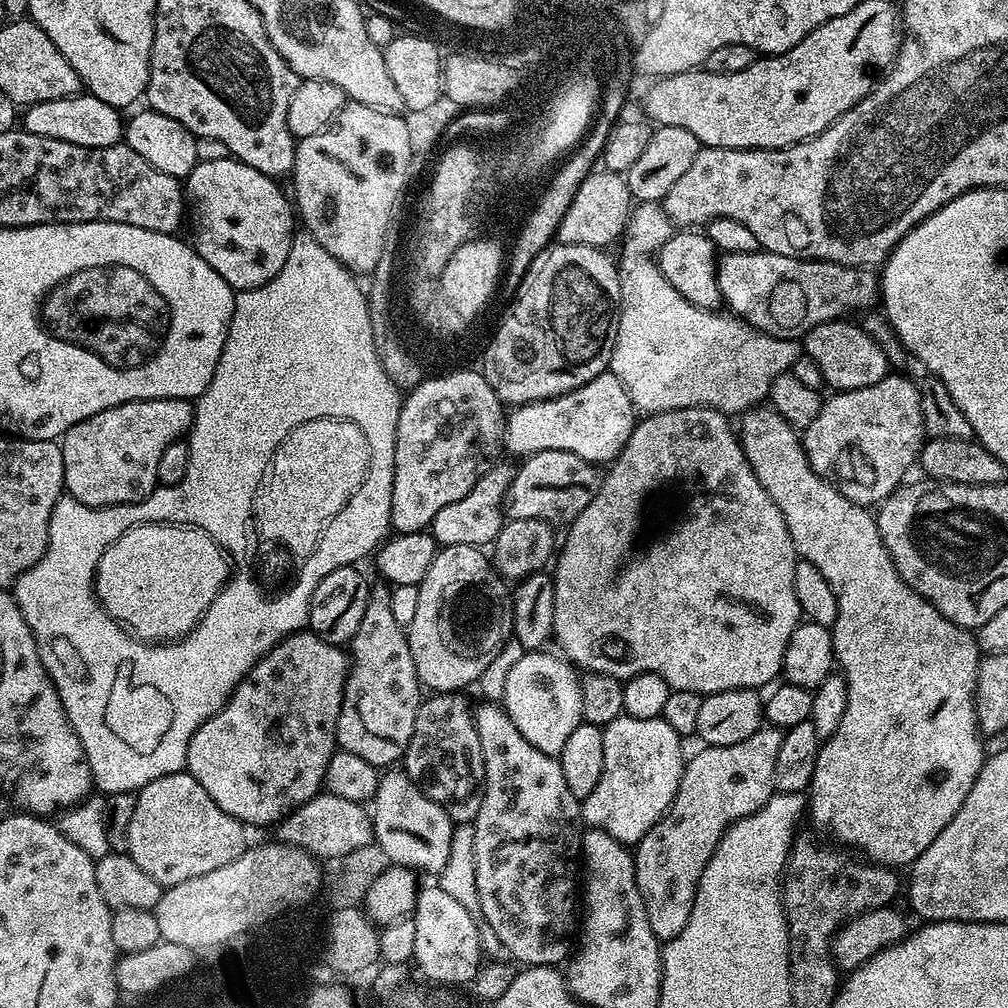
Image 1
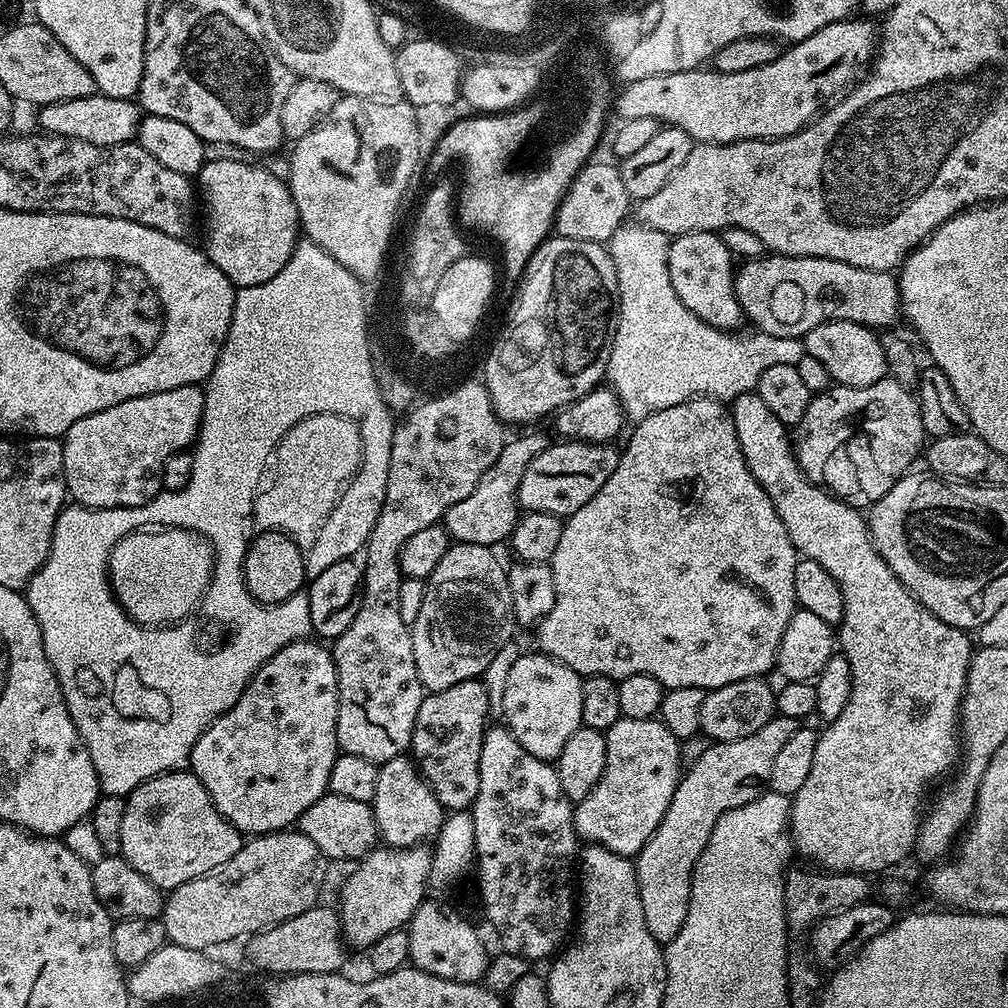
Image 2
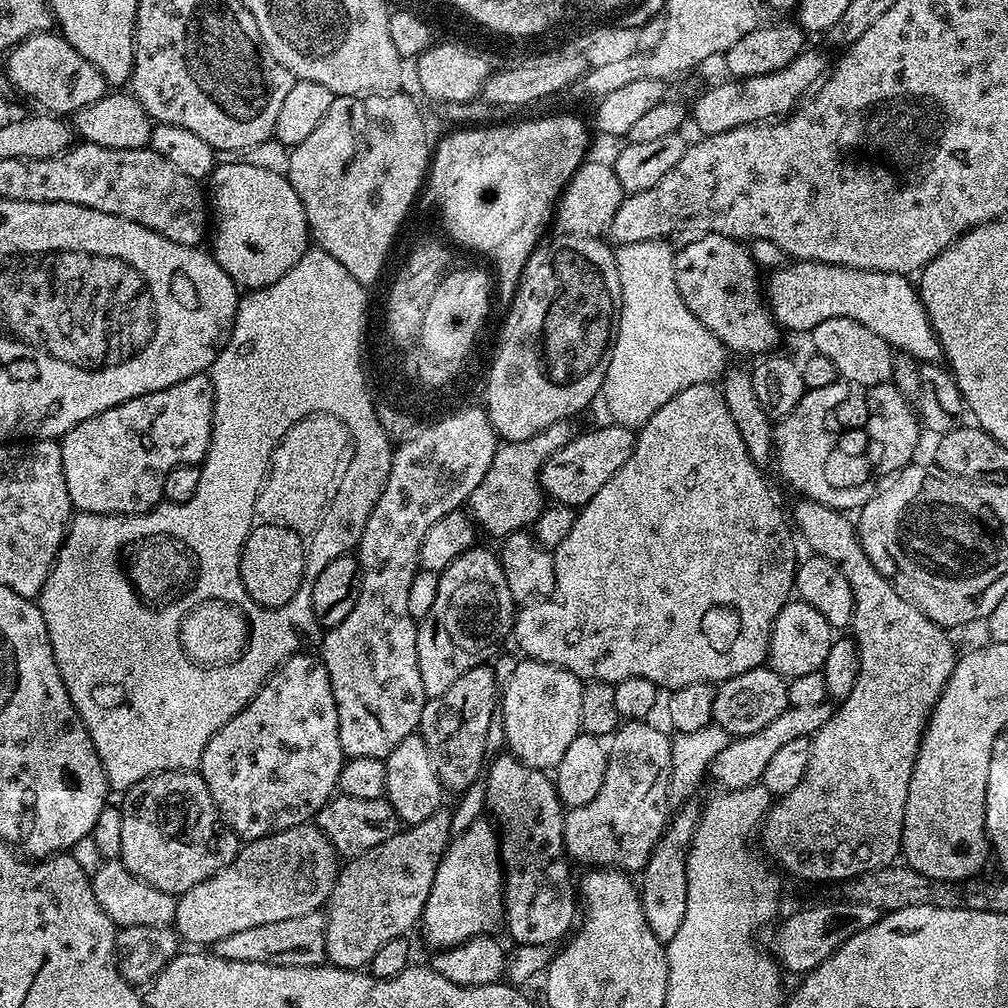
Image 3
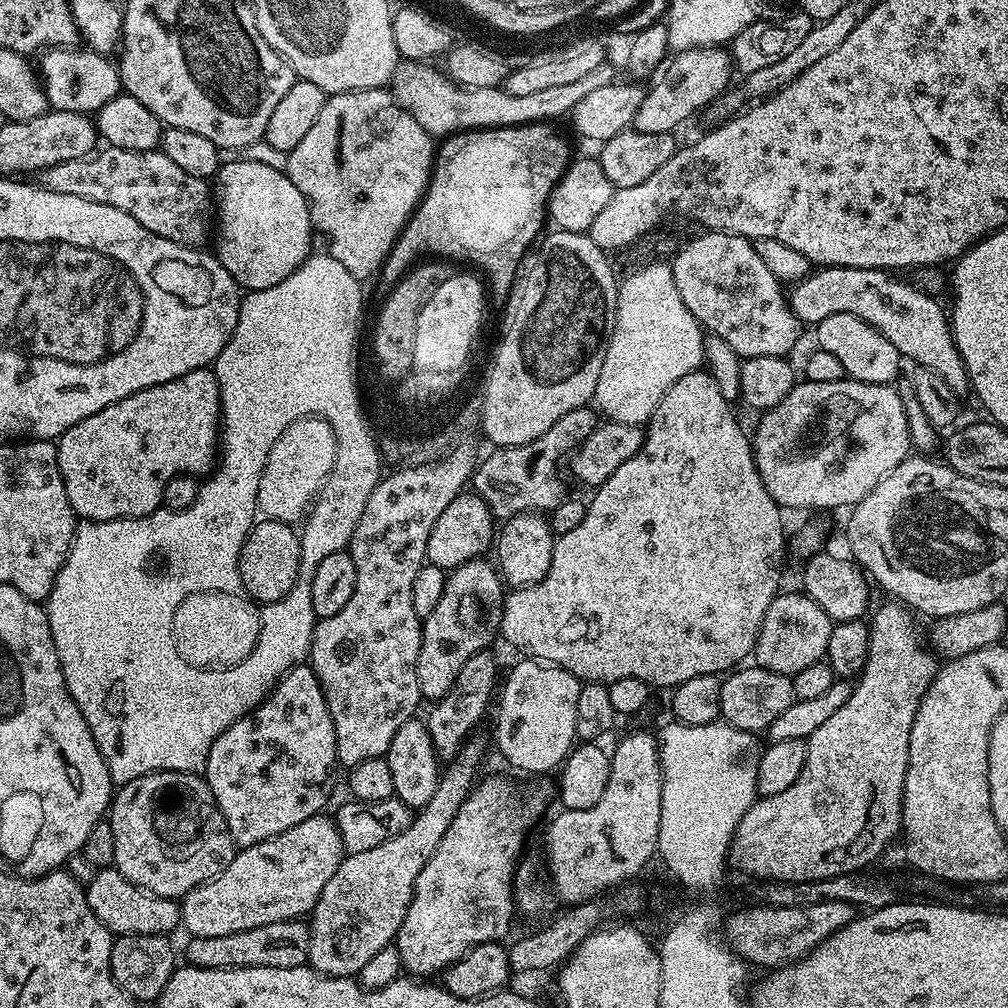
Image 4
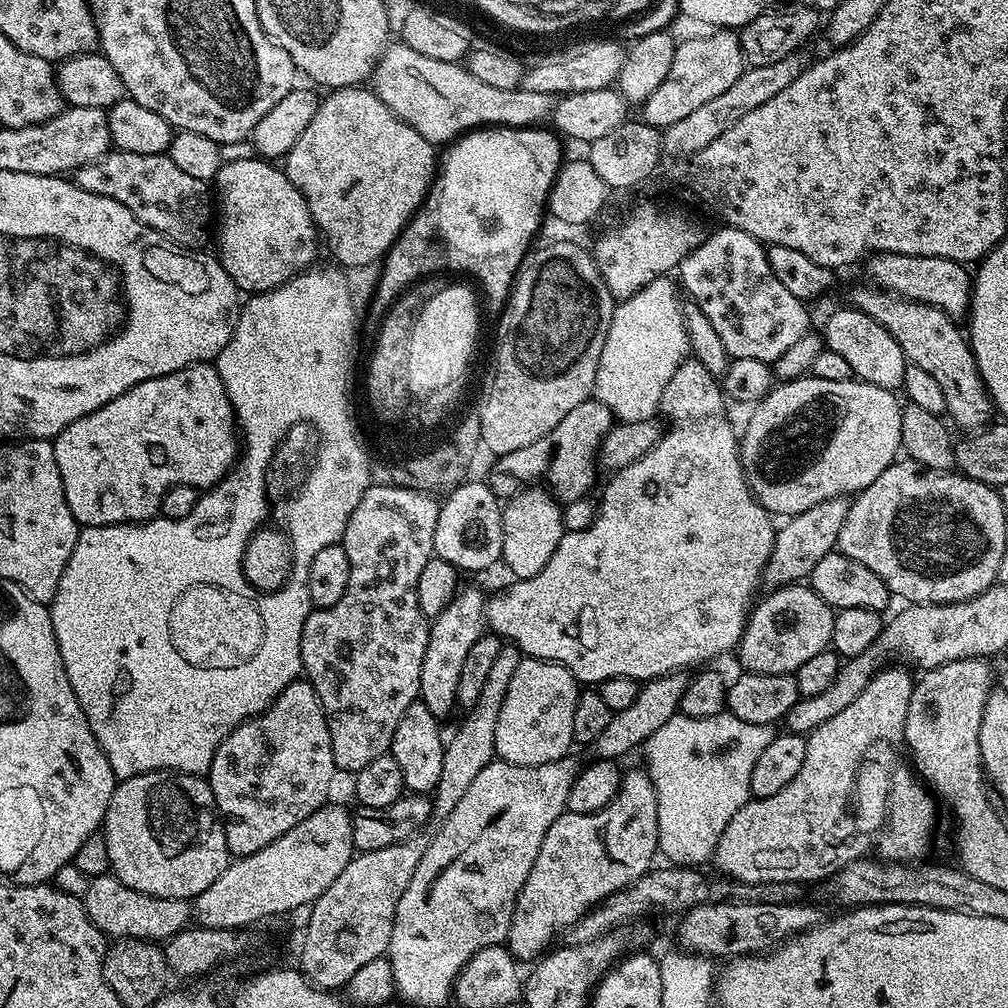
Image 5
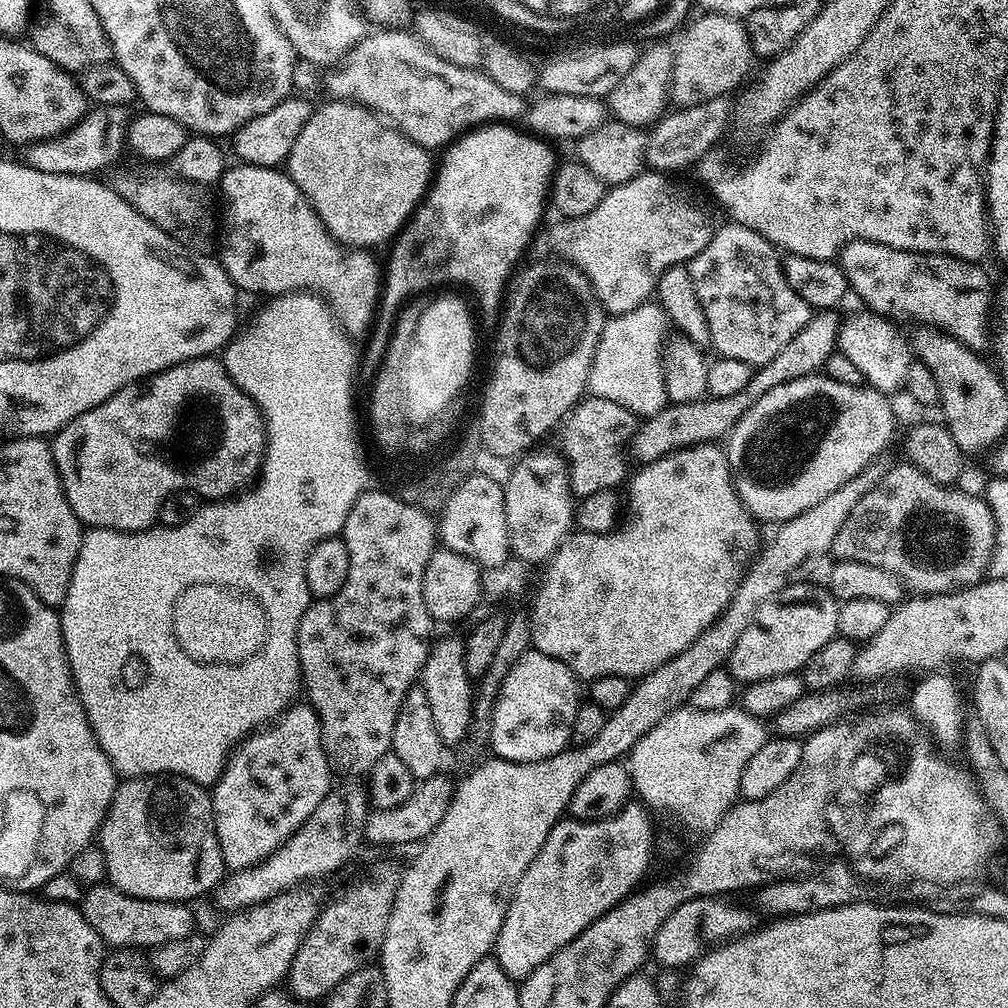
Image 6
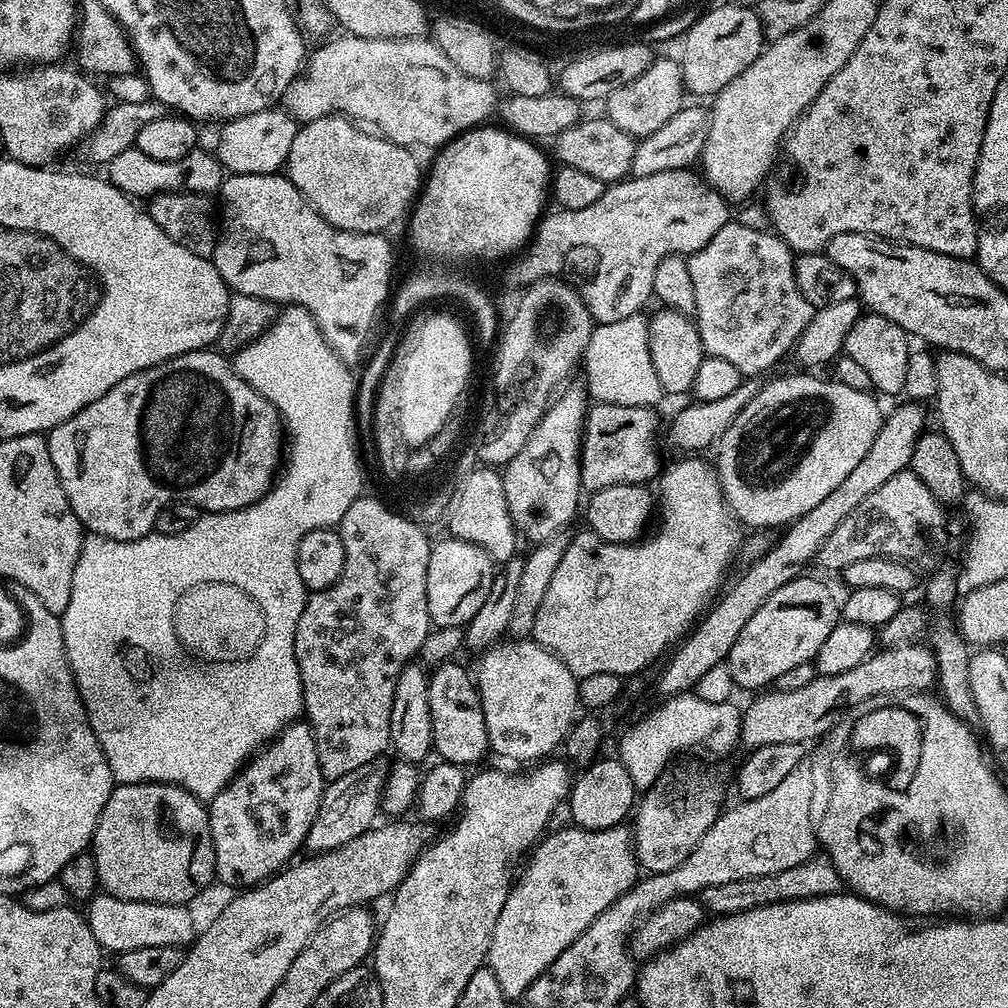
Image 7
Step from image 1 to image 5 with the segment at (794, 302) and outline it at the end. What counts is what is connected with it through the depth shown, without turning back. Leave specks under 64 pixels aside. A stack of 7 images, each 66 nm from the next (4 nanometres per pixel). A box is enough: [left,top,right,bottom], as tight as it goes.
[851,287,994,430]

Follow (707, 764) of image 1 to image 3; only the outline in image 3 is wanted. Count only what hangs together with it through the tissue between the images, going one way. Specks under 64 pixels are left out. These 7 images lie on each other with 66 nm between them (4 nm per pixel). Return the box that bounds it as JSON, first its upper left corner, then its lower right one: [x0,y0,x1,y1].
[638,702,834,945]

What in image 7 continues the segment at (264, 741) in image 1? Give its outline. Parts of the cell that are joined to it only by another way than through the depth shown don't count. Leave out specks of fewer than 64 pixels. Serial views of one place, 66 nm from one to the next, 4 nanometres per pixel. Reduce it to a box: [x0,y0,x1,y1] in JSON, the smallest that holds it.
[207,722,325,890]

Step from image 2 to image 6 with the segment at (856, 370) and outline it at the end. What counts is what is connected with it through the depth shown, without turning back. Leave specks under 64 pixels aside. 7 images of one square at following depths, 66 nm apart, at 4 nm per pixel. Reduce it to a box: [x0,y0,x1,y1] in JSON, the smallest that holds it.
[836,310,914,394]

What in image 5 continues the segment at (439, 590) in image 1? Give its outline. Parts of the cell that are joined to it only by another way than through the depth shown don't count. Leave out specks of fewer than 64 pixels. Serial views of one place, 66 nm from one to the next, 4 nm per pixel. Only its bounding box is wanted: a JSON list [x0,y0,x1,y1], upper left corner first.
[420,587,488,718]

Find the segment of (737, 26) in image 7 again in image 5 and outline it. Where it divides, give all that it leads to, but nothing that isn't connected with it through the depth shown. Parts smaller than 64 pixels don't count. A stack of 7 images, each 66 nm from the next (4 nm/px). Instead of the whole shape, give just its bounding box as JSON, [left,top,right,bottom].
[642,28,746,130]

